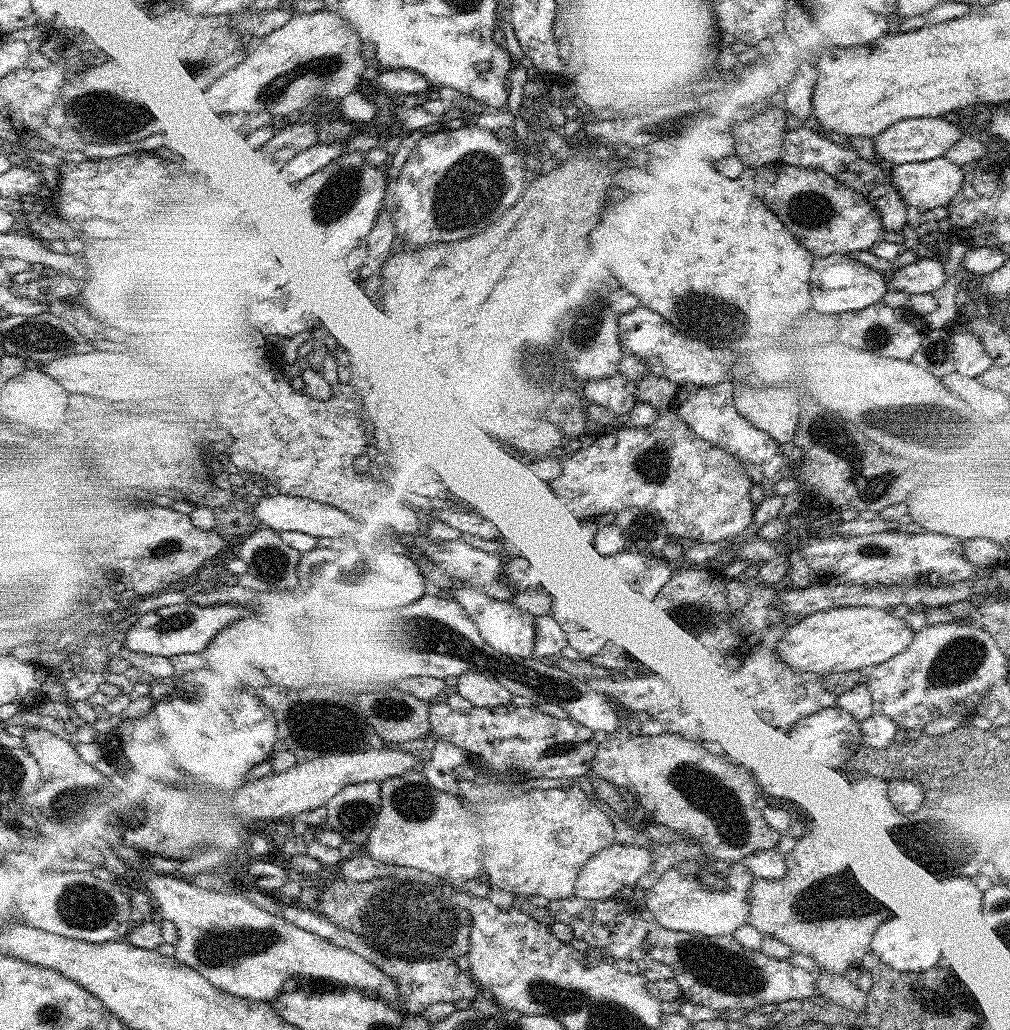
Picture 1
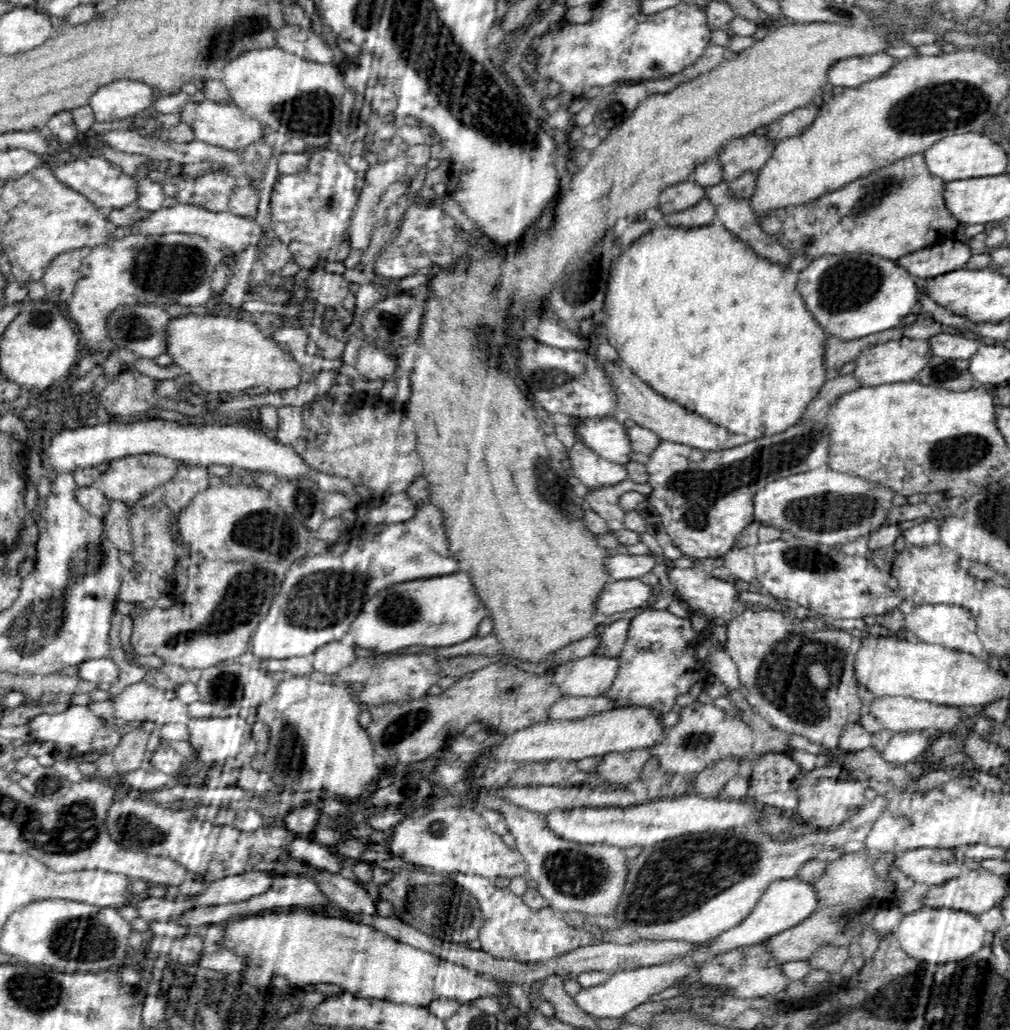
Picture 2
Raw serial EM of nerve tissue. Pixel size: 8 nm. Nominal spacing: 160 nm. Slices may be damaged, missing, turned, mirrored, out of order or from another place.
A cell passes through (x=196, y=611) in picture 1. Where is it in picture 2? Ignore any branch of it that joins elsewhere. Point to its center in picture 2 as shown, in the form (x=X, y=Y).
(x=317, y=603)

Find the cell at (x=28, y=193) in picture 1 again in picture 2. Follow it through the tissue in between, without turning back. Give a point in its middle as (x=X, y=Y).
(x=120, y=99)

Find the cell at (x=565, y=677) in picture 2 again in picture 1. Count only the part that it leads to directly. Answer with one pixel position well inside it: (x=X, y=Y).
(x=479, y=690)

